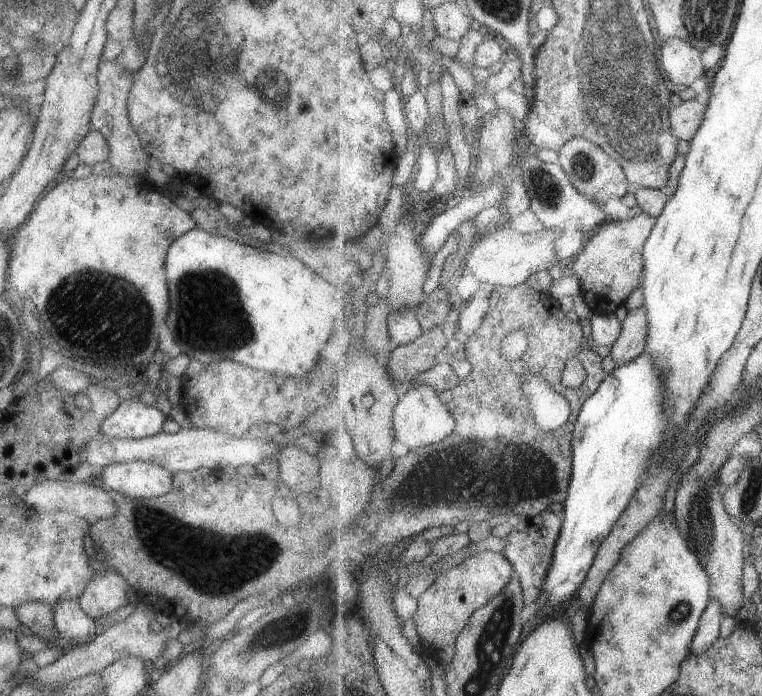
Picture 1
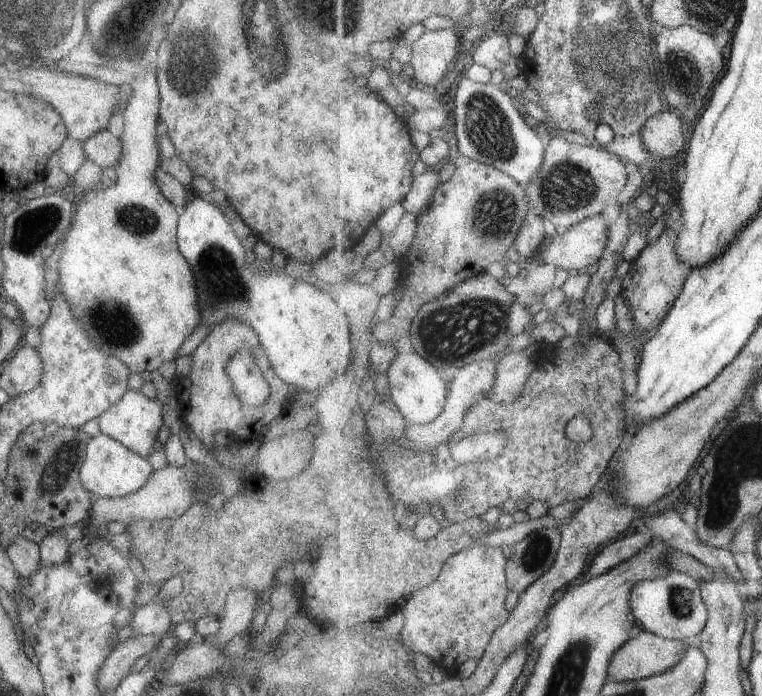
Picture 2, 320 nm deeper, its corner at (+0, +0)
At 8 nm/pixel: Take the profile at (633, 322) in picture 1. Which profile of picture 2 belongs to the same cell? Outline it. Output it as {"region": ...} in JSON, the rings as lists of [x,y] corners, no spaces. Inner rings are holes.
{"region":[[[676,226],[665,229],[655,242],[647,245],[630,263],[630,269],[622,280],[621,294],[630,306],[630,316],[639,338],[648,338],[659,327],[692,273],[691,266],[681,262],[677,256]]]}

